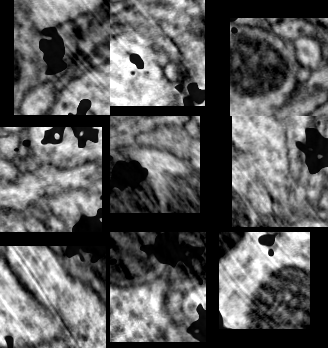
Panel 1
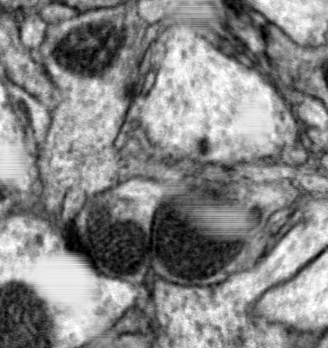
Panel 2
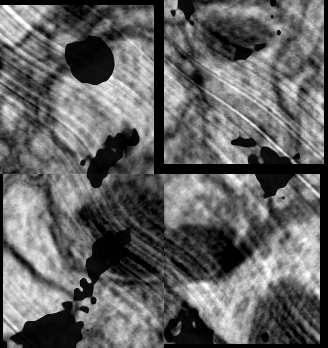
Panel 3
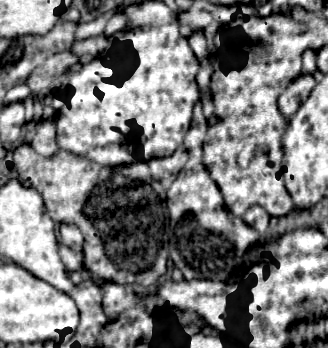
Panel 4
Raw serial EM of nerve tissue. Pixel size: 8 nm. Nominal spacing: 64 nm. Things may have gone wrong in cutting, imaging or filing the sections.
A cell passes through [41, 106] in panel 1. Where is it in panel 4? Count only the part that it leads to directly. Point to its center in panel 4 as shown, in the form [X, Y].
[10, 125]

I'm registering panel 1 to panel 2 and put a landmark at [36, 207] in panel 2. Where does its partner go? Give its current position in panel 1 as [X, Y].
[300, 214]

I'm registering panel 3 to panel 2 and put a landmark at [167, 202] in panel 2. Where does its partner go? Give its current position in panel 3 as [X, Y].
[162, 209]

